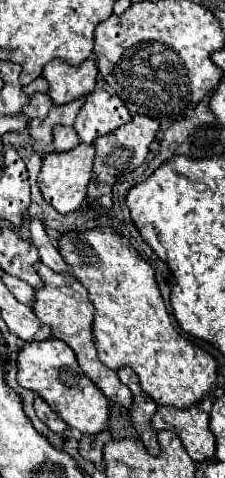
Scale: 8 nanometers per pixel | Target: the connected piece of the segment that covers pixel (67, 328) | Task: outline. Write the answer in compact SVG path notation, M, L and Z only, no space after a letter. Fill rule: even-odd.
M37 263L33 265L35 271L39 271L39 277L43 279L43 287L41 289L35 289L35 303L33 303L33 313L45 323L51 327L51 333L53 337L65 341L77 361L79 361L79 367L83 369L83 373L103 391L103 395L107 399L111 399L113 403L121 403L123 407L129 407L133 403L133 395L129 391L129 387L125 387L119 379L117 379L117 373L109 367L105 367L99 359L97 359L97 351L95 351L95 345L93 345L93 339L91 339L91 325L93 325L93 305L87 297L87 289L75 279L75 275L71 275L71 271L67 273L55 273L51 271L49 267L45 267L43 263Z

